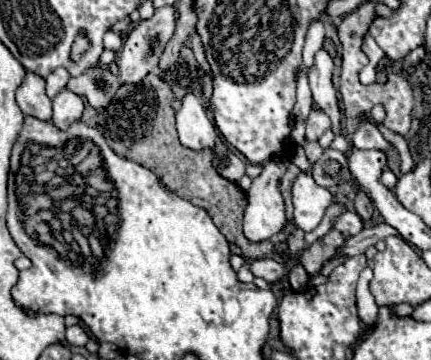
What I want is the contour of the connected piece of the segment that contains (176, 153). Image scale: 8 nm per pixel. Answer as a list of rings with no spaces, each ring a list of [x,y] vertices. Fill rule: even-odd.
[[[147,75],[139,85],[121,85],[115,95],[115,101],[109,109],[103,109],[97,119],[97,129],[105,135],[111,149],[117,155],[123,155],[147,169],[151,169],[167,189],[177,193],[179,197],[191,201],[193,205],[205,209],[217,229],[225,235],[225,239],[237,245],[245,259],[261,259],[269,255],[271,243],[251,243],[245,239],[241,231],[243,211],[247,207],[247,195],[239,189],[237,183],[221,177],[211,165],[211,151],[201,149],[185,149],[181,147],[175,131],[175,111],[171,107],[173,93],[171,87],[157,75]]]

